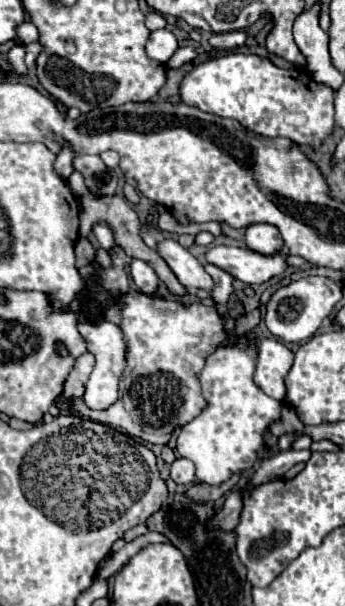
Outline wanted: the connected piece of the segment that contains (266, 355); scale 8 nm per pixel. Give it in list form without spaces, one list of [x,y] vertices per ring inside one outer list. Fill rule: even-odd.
[[[263,340],[259,344],[259,362],[255,370],[255,384],[271,398],[285,400],[285,376],[293,366],[293,352],[277,340]]]

